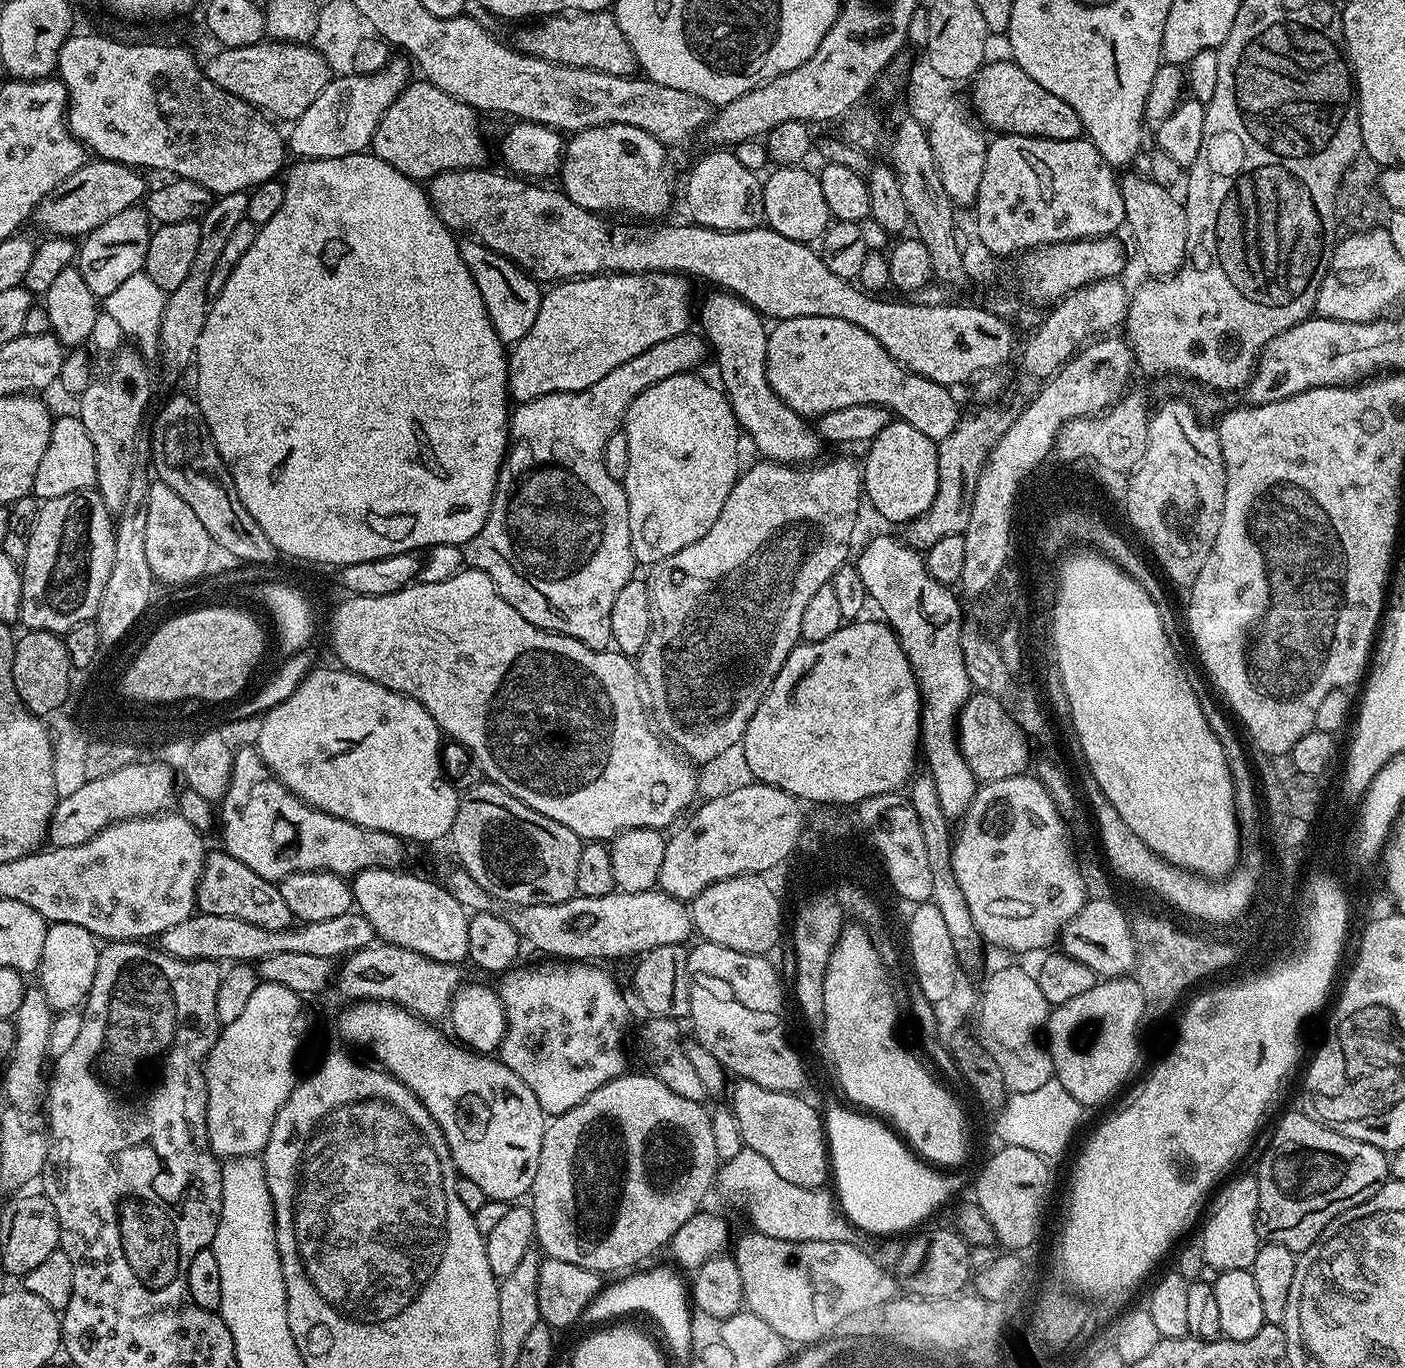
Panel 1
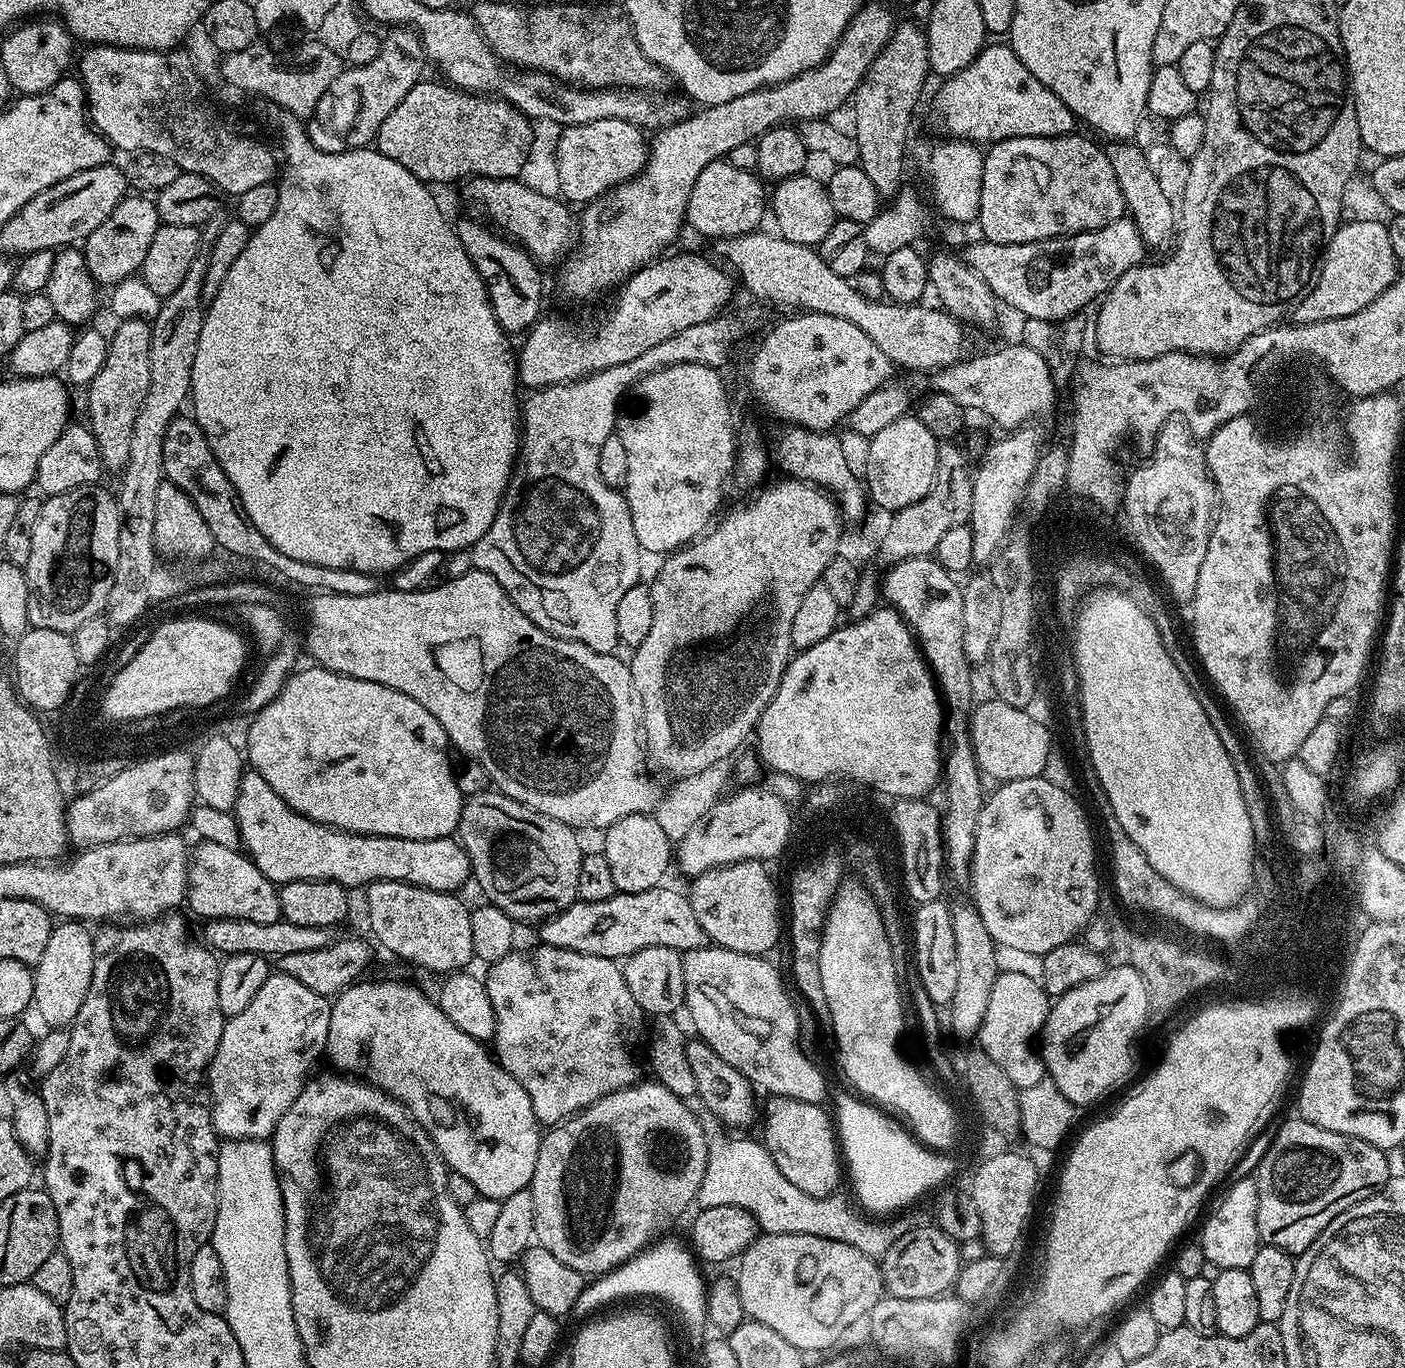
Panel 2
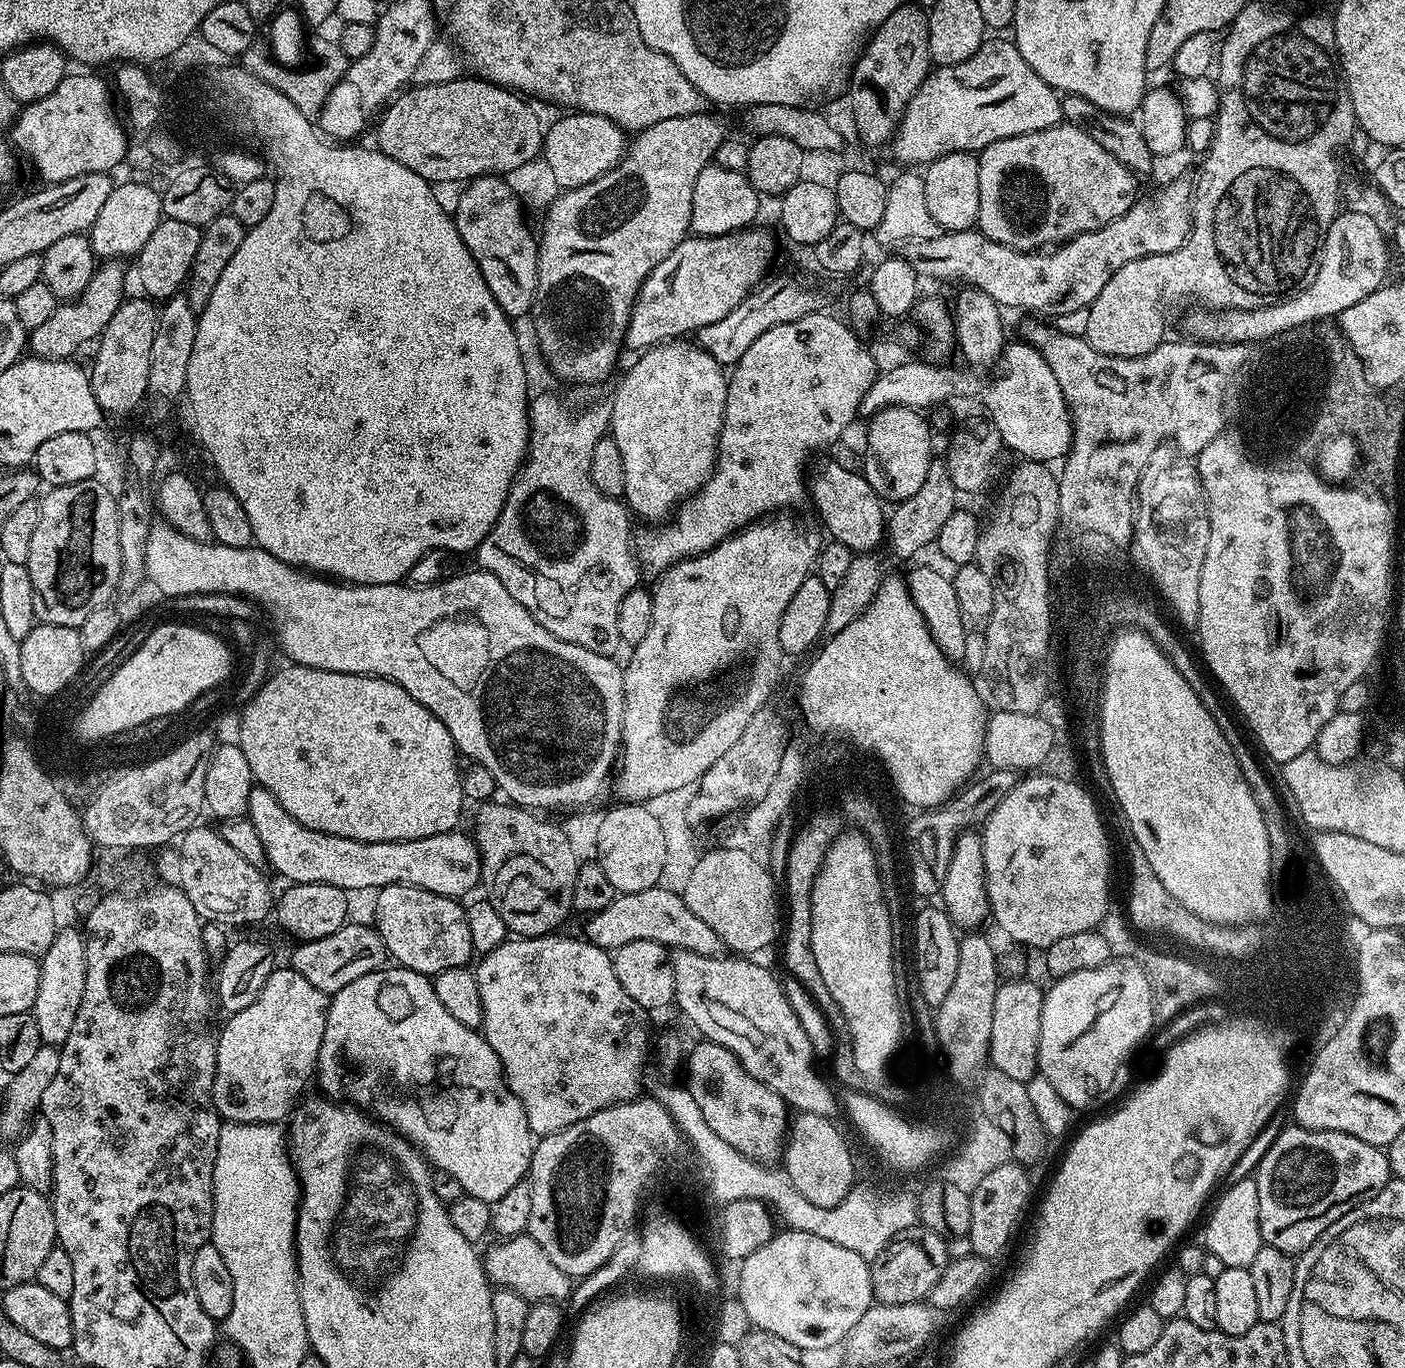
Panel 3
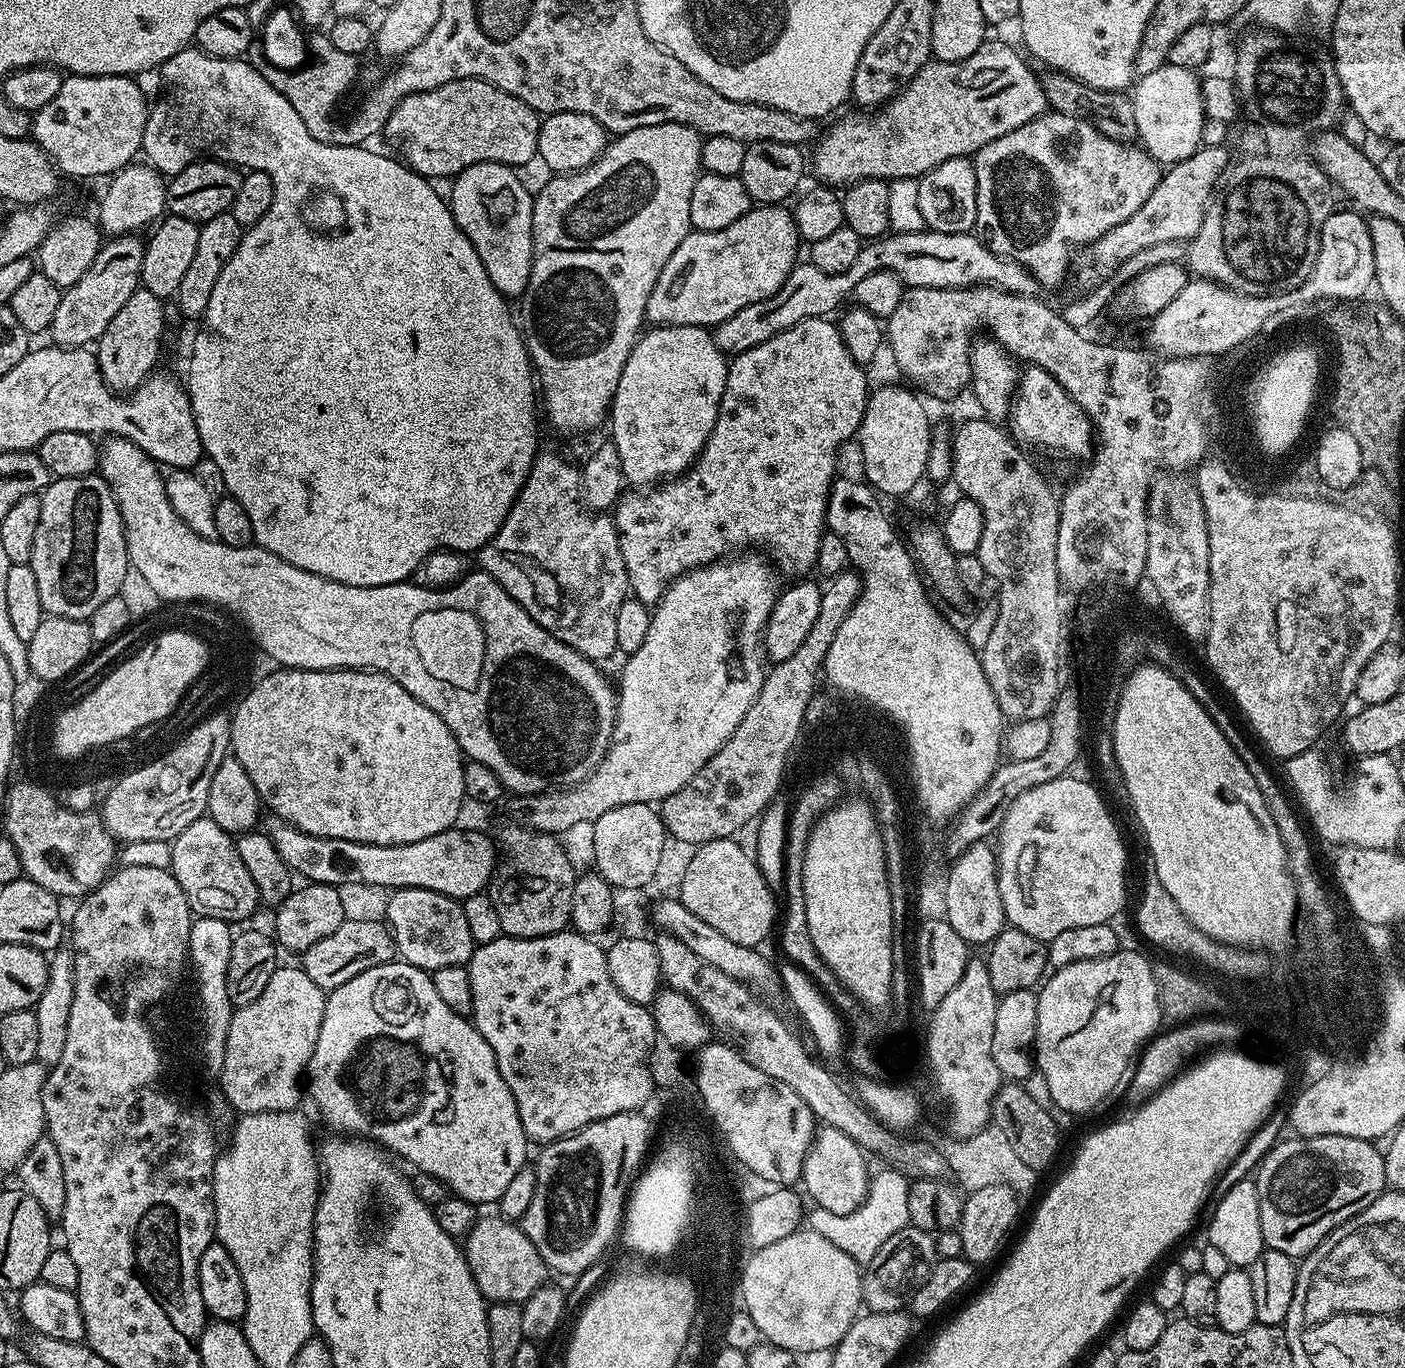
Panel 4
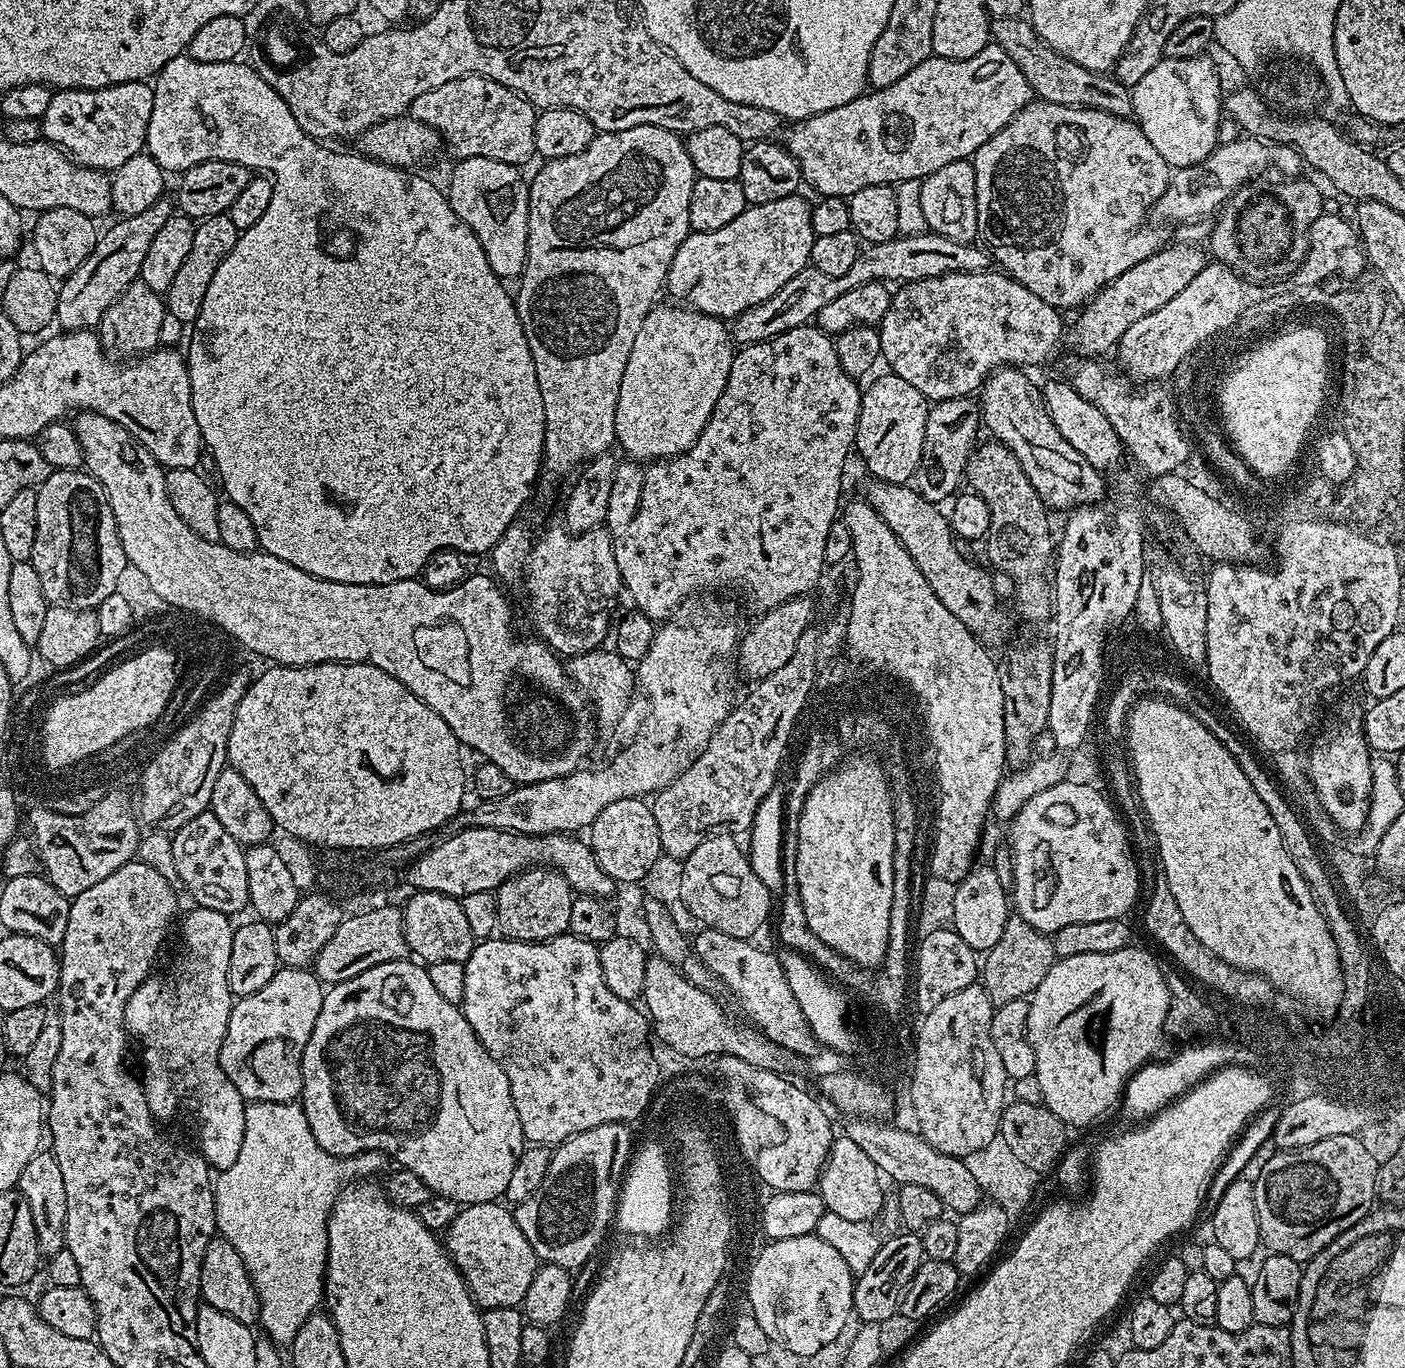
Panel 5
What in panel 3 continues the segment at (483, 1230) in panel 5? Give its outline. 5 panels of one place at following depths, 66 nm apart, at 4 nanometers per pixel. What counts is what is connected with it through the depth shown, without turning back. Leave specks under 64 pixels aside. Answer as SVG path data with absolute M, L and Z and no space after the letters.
M527 1234L523 1236L509 1236L501 1239L487 1253L483 1253L484 1273L496 1288L509 1288L514 1290L524 1300L532 1304L543 1304L545 1302L564 1302L572 1295L574 1287L573 1277L567 1276L534 1242L534 1238Z

